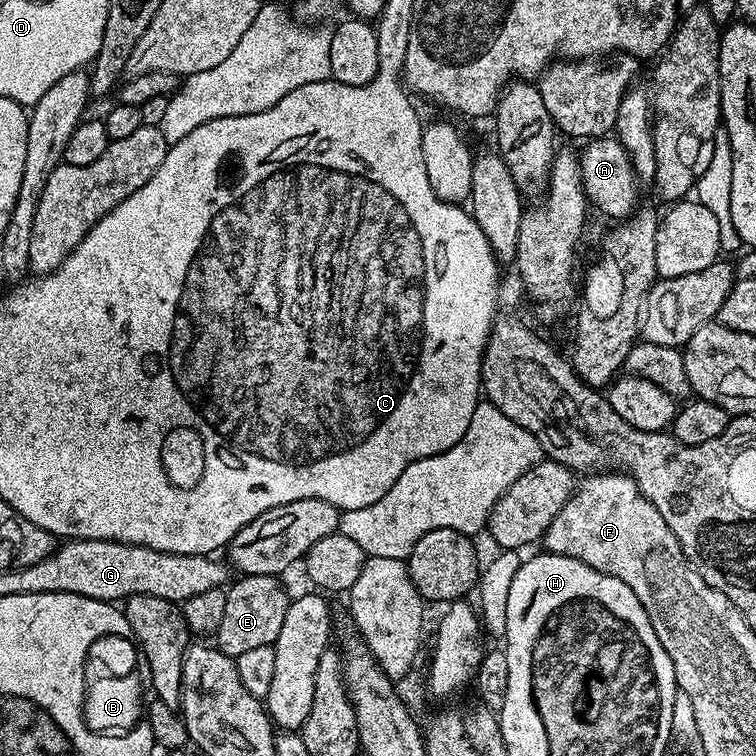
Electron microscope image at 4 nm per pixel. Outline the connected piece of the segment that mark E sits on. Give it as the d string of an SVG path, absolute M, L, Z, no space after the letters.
M241 575L236 579L233 579L227 585L226 607L222 618L222 626L218 626L214 637L215 647L233 658L246 654L258 646L272 646L275 644L278 633L282 630L282 622L286 619L286 610L288 609L288 601L290 599L290 593L284 589L283 579L280 576Z

